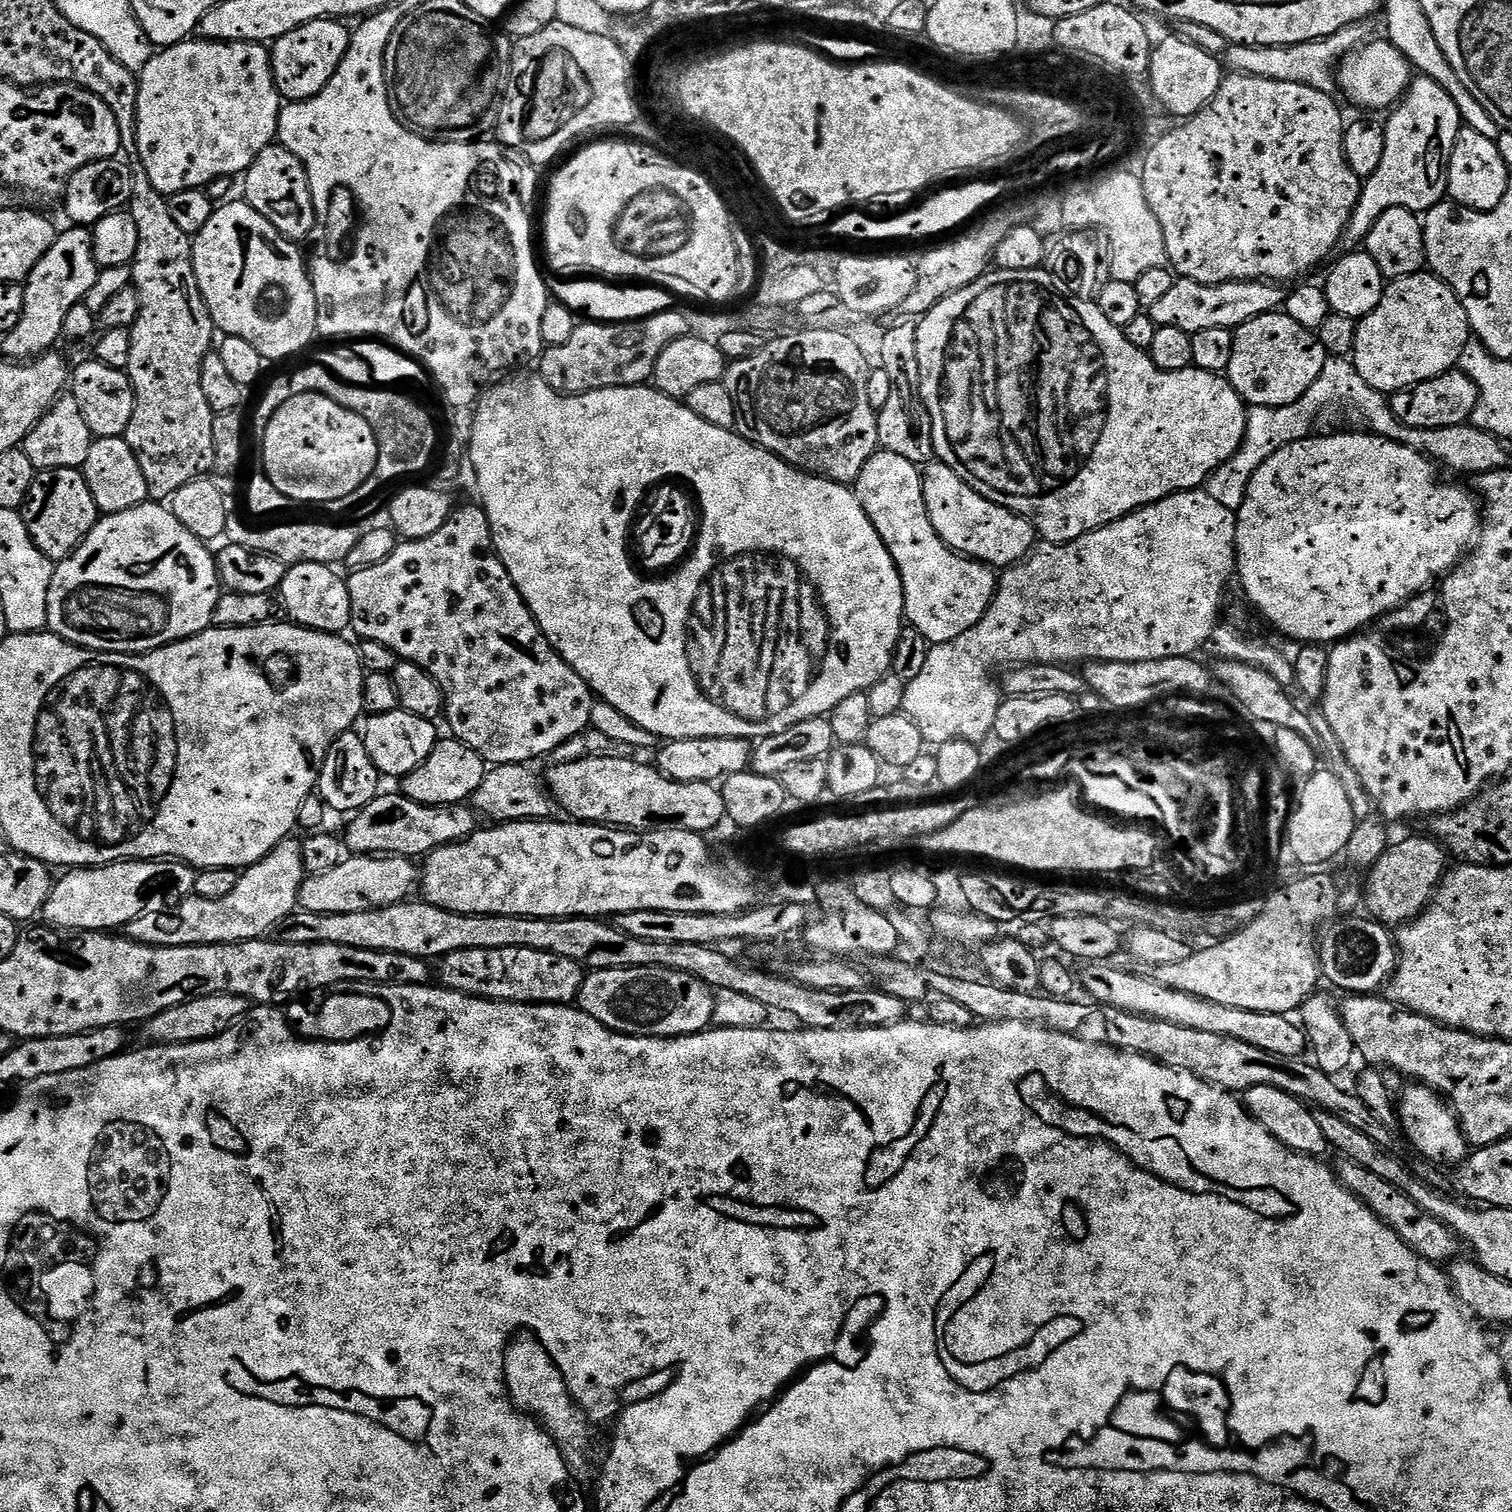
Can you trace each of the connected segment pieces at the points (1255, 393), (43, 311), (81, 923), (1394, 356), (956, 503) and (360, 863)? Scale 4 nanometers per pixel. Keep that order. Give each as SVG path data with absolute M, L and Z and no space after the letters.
M1283 310L1267 312L1248 320L1234 332L1234 354L1230 354L1228 381L1248 406L1286 406L1298 402L1322 374L1328 353L1315 331L1298 326Z
M72 226L69 232L61 231L55 242L46 250L46 254L34 266L32 273L24 284L24 309L22 318L14 330L3 337L4 344L3 355L13 362L27 362L43 356L44 353L53 351L57 347L56 343L62 340L62 322L66 322L66 314L74 305L83 301L85 294L94 286L96 281L96 259L92 253L92 234L87 227Z
M122 860L118 864L102 864L99 868L77 868L63 873L50 890L46 906L42 913L45 925L56 930L77 932L108 932L123 929L143 912L171 912L188 896L196 891L197 869L190 864L181 864L174 860Z
M1425 270L1385 283L1382 302L1357 323L1350 359L1374 390L1391 394L1453 371L1469 337L1462 302L1445 280Z
M933 462L923 469L922 475L928 517L930 522L934 522L934 530L938 530L938 534L942 538L942 542L946 542L946 546L950 546L955 552L959 552L961 556L967 556L970 560L981 560L983 564L991 564L996 570L1019 564L1031 553L1038 537L1036 529L1032 527L1026 517L1018 516L1015 512L982 498L982 494L978 494L973 488L966 486L966 482L962 482L962 478L958 478L958 474L954 470L950 470L950 466Z
M349 855L334 870L317 876L305 875L300 887L299 907L314 914L362 914L366 910L382 910L386 906L405 903L412 891L420 888L422 872L415 859L407 856L354 856Z

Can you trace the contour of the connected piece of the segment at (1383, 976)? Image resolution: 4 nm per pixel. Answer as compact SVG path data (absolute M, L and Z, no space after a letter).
M1371 918L1344 919L1329 923L1319 933L1318 951L1323 979L1341 988L1344 994L1379 993L1396 972L1398 953L1393 933Z

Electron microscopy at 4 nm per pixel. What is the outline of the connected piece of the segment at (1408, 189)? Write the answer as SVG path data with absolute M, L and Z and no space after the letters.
M1420 74L1408 85L1404 99L1391 109L1390 115L1384 124L1386 150L1382 162L1363 181L1356 209L1344 228L1342 244L1348 250L1359 249L1367 241L1374 222L1386 210L1405 208L1423 214L1448 196L1448 163L1462 127L1454 99L1437 82Z

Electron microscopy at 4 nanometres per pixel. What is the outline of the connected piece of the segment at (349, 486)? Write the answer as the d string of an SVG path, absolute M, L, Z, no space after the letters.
M322 394L292 395L263 425L264 428L264 472L273 489L285 501L297 500L300 504L328 504L331 500L347 501L376 471L378 442L374 430L366 418L338 406Z

